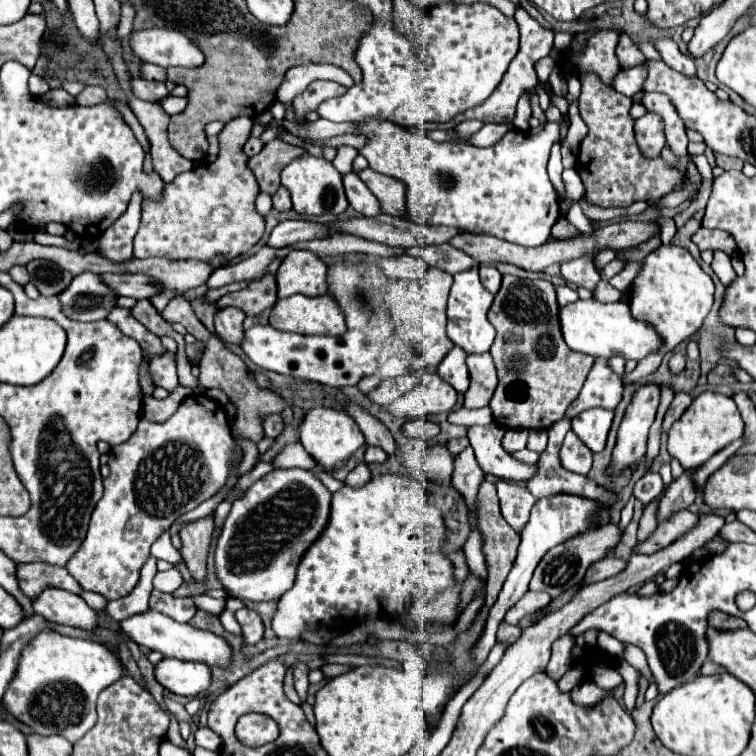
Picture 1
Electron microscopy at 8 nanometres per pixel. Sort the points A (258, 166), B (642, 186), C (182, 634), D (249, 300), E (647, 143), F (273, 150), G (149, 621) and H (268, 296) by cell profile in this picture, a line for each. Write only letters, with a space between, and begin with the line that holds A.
A F
B
C G
D H
E

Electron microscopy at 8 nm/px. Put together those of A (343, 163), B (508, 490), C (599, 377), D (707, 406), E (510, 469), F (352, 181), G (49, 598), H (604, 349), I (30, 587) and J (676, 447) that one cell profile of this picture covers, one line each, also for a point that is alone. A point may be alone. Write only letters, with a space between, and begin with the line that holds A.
A
B
C
D J
E
F
G
H
I

